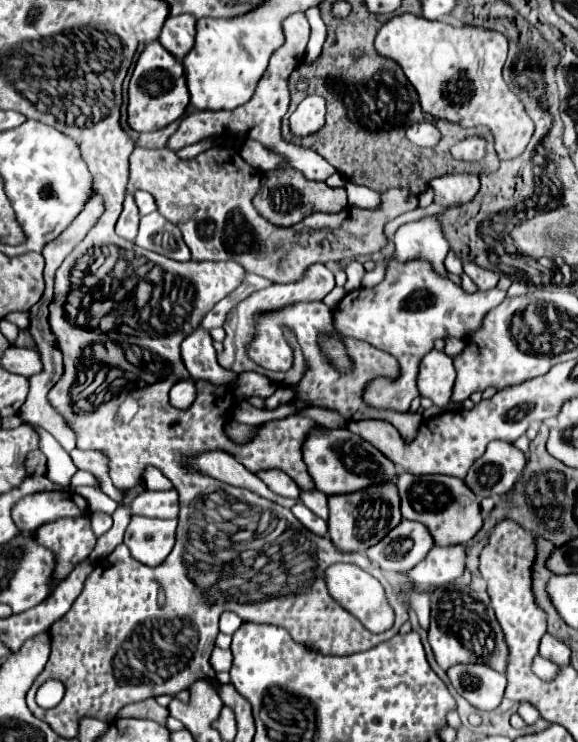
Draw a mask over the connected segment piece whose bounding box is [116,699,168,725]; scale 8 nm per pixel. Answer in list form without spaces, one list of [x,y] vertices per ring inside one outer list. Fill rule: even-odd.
[[[146,699],[140,703],[124,706],[116,715],[116,719],[122,718],[150,719],[150,721],[156,721],[160,725],[166,725],[168,711],[164,707],[160,707],[154,699]]]

